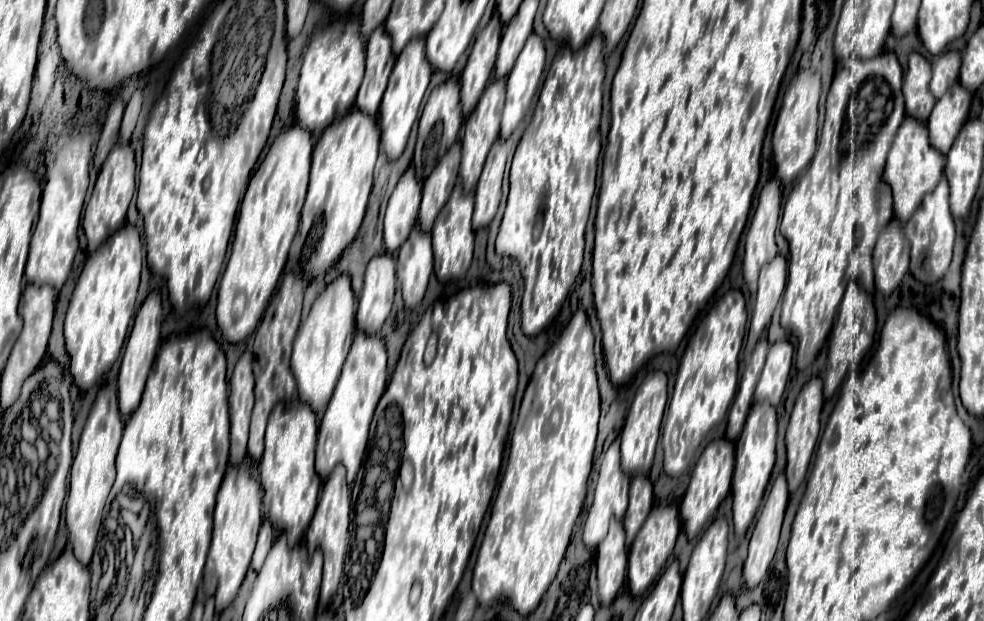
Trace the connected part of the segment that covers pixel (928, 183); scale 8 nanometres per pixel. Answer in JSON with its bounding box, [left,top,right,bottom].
[884,114,944,222]

